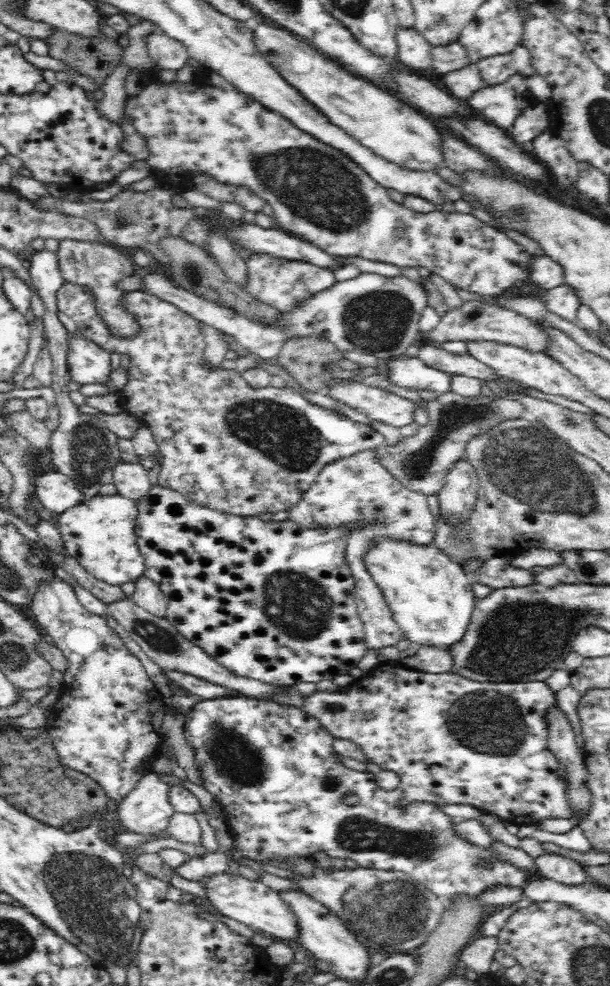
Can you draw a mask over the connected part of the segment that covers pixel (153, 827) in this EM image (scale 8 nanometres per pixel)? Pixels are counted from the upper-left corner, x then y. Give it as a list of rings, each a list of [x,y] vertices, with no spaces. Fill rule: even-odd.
[[[157,773],[143,774],[130,794],[117,805],[119,833],[158,836],[166,832],[175,814],[168,803],[168,788],[157,778]]]

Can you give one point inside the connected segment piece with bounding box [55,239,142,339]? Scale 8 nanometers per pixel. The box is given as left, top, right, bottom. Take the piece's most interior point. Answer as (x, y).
(99, 269)

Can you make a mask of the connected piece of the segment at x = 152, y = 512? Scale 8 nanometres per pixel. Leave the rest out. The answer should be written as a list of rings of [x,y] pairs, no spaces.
[[[158,484],[150,488],[146,496],[136,502],[138,509],[135,528],[137,545],[144,557],[145,571],[143,576],[158,586],[167,600],[165,618],[175,629],[198,648],[202,648],[219,666],[234,672],[236,676],[258,680],[272,686],[292,686],[298,682],[332,680],[338,674],[348,674],[357,662],[366,654],[367,648],[363,638],[363,624],[357,613],[354,600],[354,579],[347,567],[343,550],[345,549],[345,530],[343,528],[320,528],[308,530],[298,524],[285,521],[262,521],[256,517],[236,516],[220,512],[197,502],[188,500],[183,494]]]

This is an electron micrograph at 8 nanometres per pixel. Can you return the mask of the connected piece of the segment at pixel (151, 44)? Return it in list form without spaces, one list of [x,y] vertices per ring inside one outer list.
[[[162,32],[147,38],[148,54],[153,60],[153,68],[160,70],[182,70],[188,64],[189,54],[179,40],[174,40]]]

